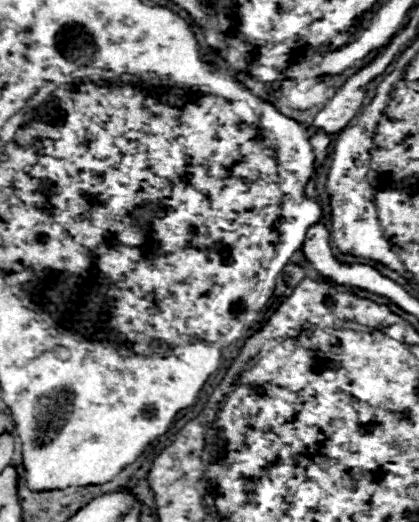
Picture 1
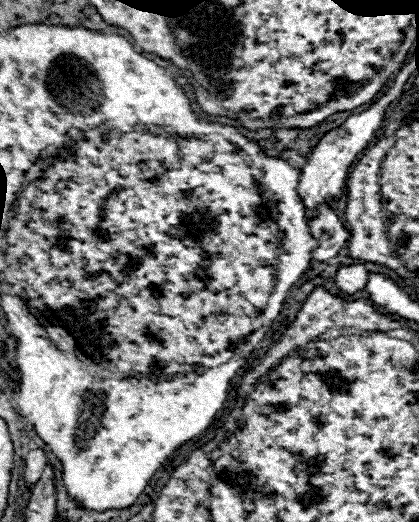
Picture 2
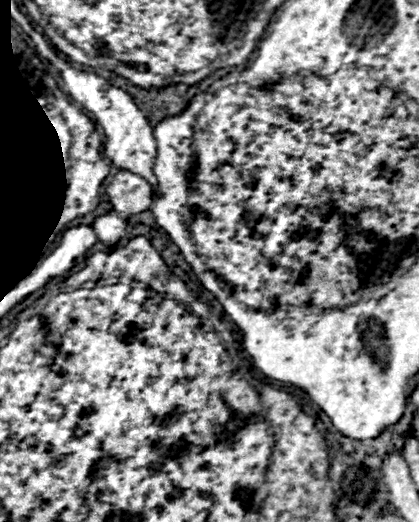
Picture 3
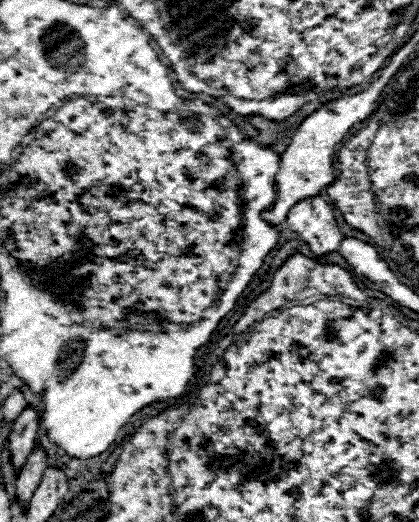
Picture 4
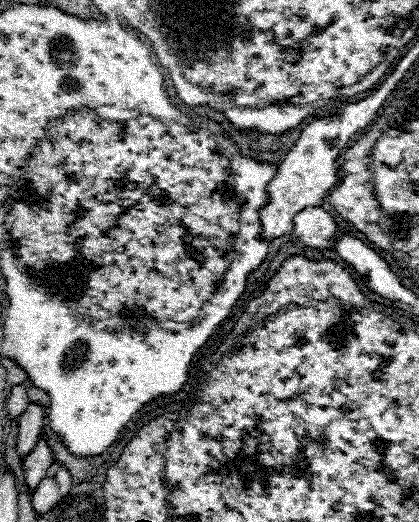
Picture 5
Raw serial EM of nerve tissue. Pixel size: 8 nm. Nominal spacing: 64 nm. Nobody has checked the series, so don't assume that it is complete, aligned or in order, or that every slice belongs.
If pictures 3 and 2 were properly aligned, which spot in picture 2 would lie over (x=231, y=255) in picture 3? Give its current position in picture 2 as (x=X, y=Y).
(x=227, y=310)

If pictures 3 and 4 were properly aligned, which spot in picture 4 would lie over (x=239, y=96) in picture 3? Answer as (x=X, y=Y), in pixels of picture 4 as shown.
(x=197, y=119)

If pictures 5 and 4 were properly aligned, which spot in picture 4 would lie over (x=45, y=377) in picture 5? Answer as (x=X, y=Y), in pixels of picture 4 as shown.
(x=43, y=372)

